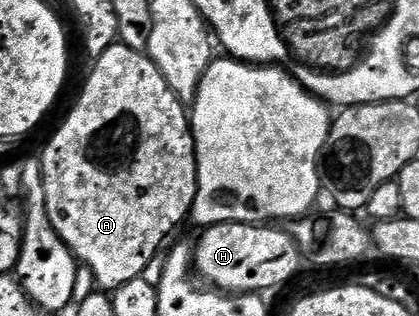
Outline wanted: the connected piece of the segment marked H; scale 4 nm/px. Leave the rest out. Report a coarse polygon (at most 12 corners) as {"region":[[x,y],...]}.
{"region":[[219,223],[193,247],[204,284],[267,293],[299,271],[275,225]]}

